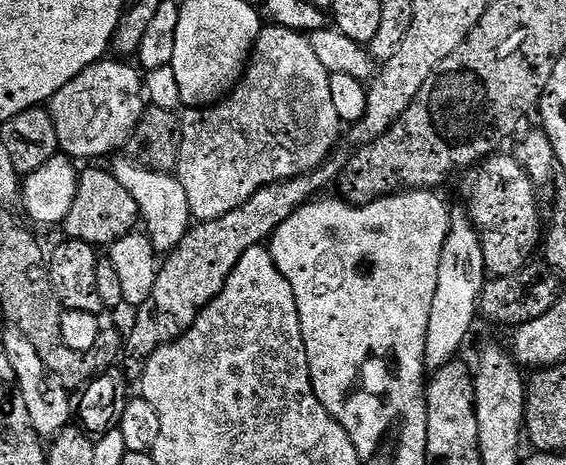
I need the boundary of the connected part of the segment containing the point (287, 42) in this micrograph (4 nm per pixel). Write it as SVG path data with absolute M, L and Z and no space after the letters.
M265 26L262 27L260 34L257 36L257 41L253 47L253 55L249 57L241 83L219 104L214 104L208 108L184 109L183 115L180 117L181 145L179 146L179 162L175 169L175 175L178 182L183 186L183 190L187 190L188 211L194 221L200 222L223 218L223 214L231 214L231 210L243 206L243 202L247 202L251 198L251 194L255 194L261 188L265 188L269 184L278 184L281 180L293 180L297 176L306 176L314 168L319 167L320 164L325 163L330 156L334 155L336 148L333 147L336 146L337 139L343 136L343 125L339 114L335 114L335 105L331 98L330 75L323 66L323 62L319 62L315 50L311 50L308 35L295 30L287 30L286 28Z

